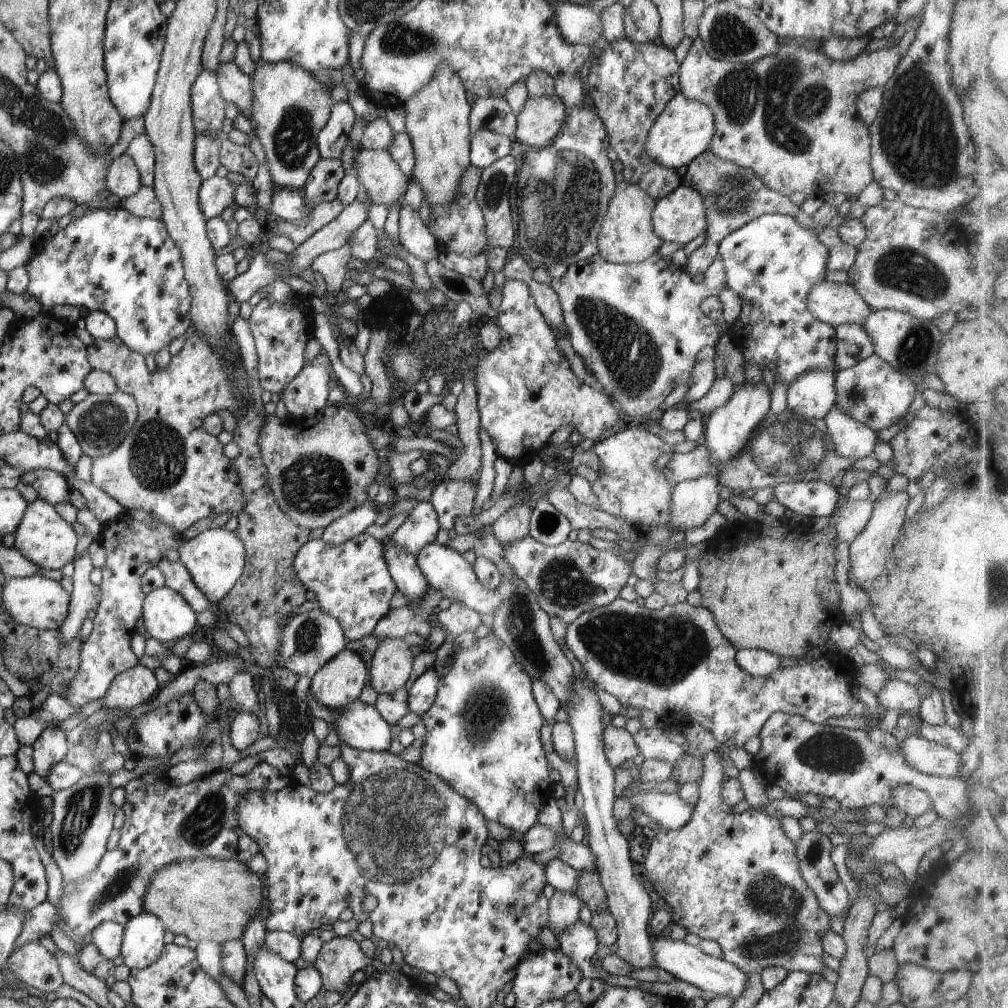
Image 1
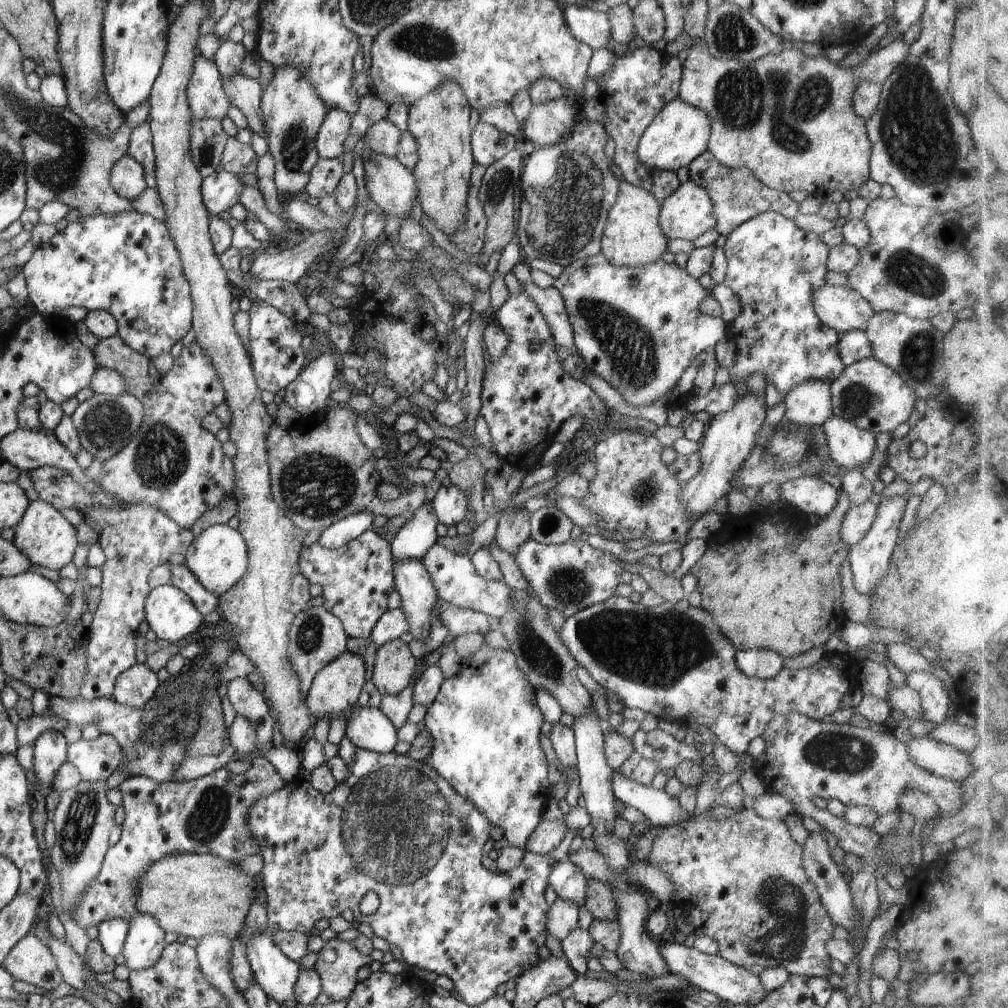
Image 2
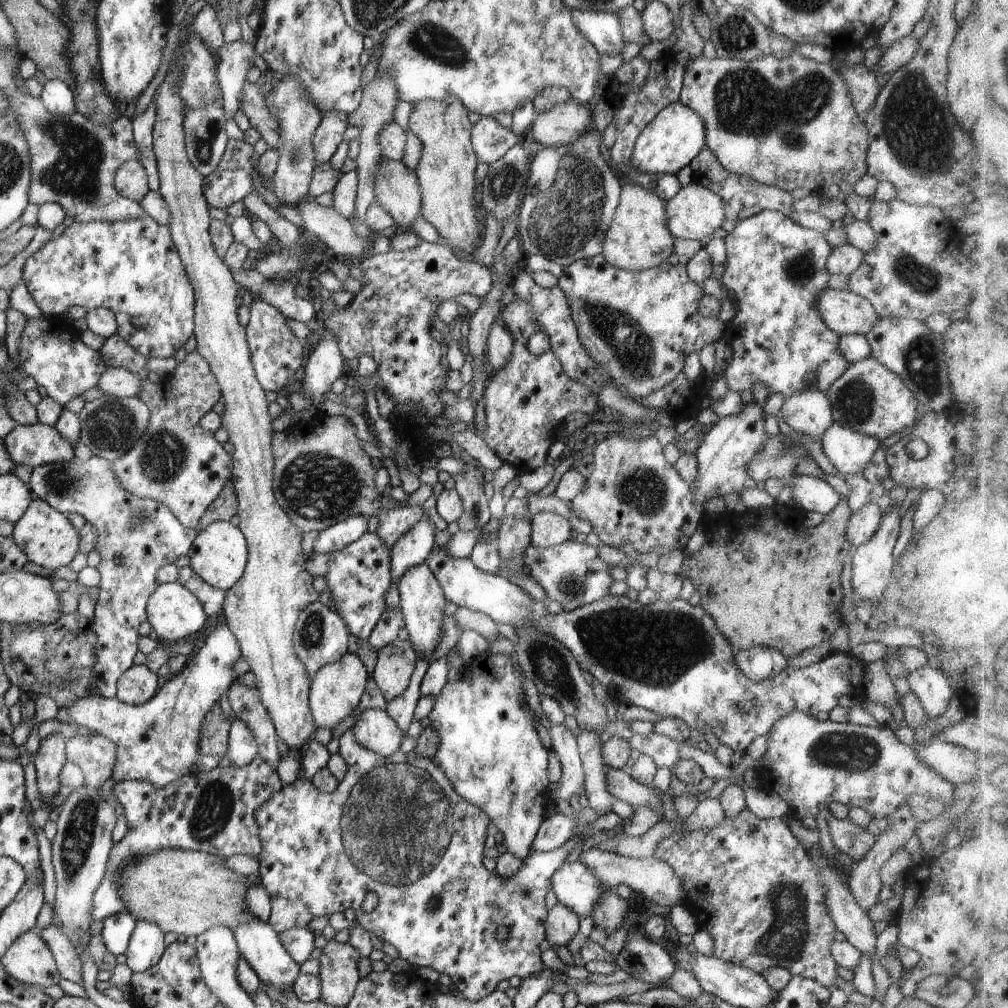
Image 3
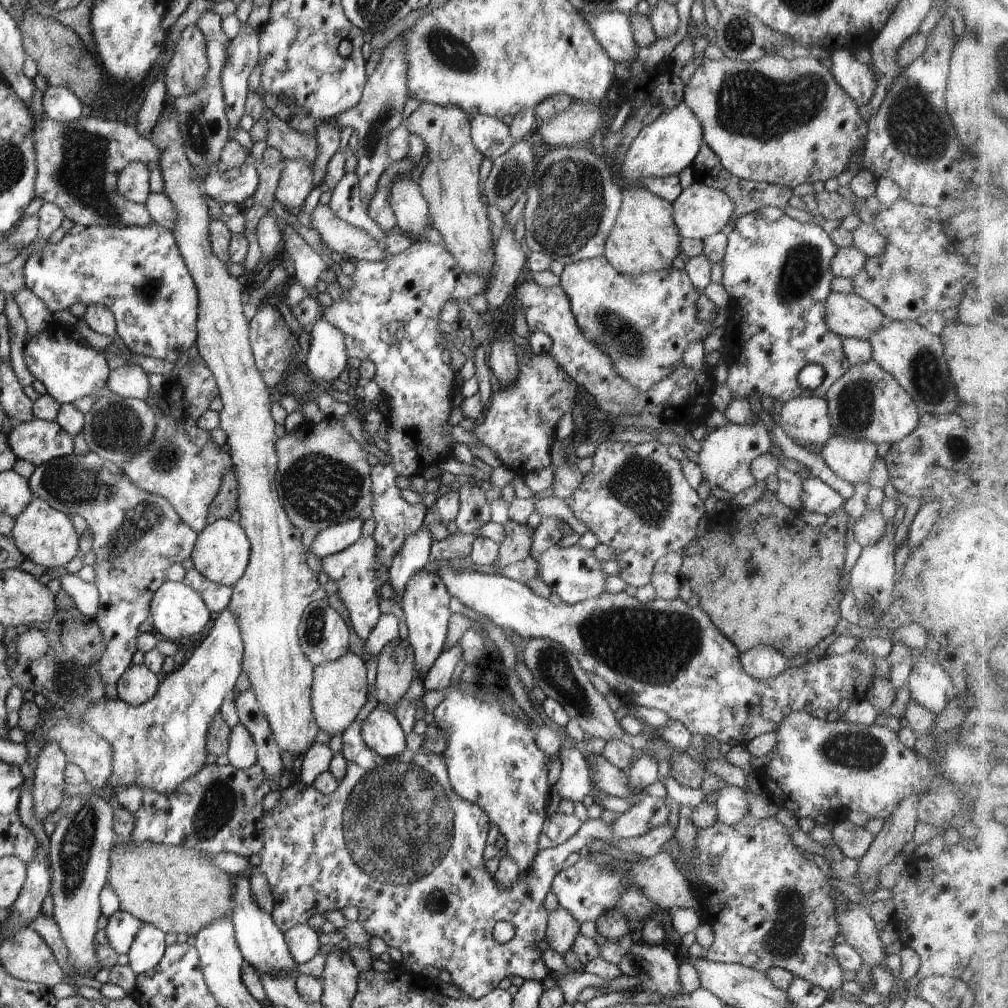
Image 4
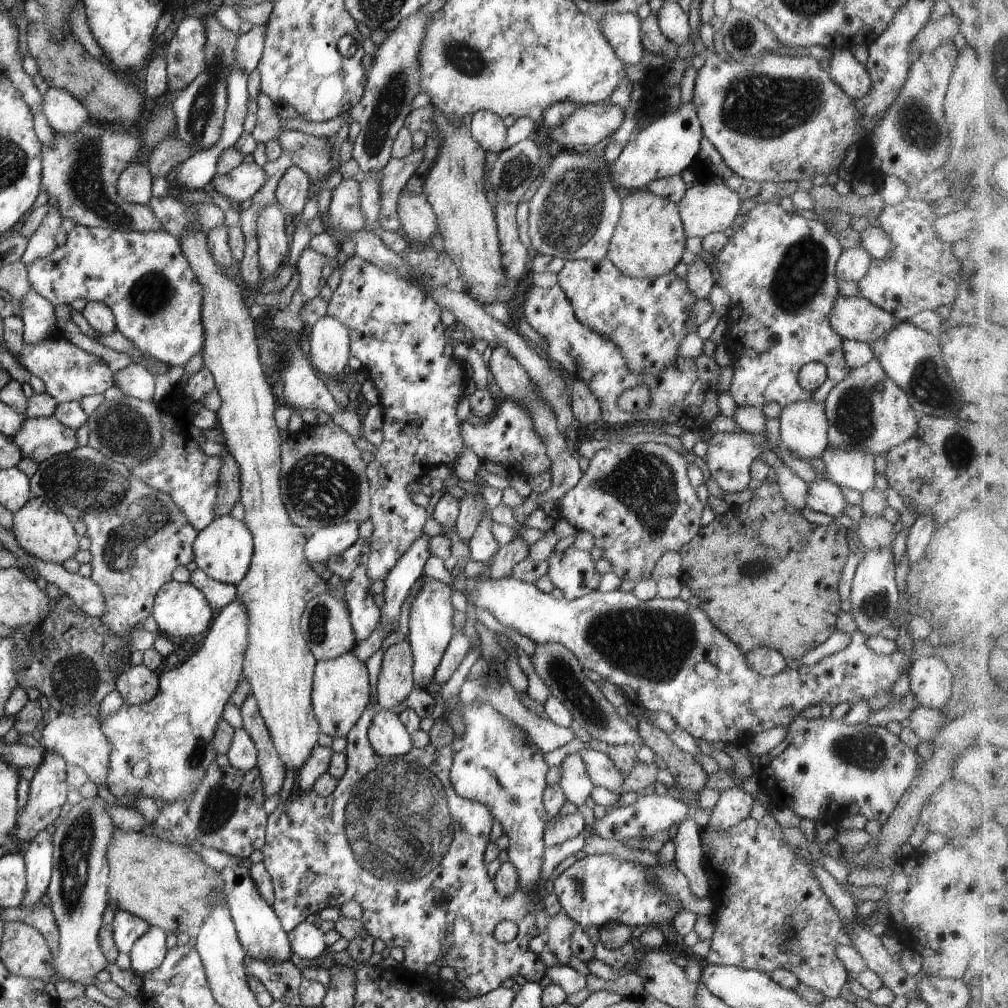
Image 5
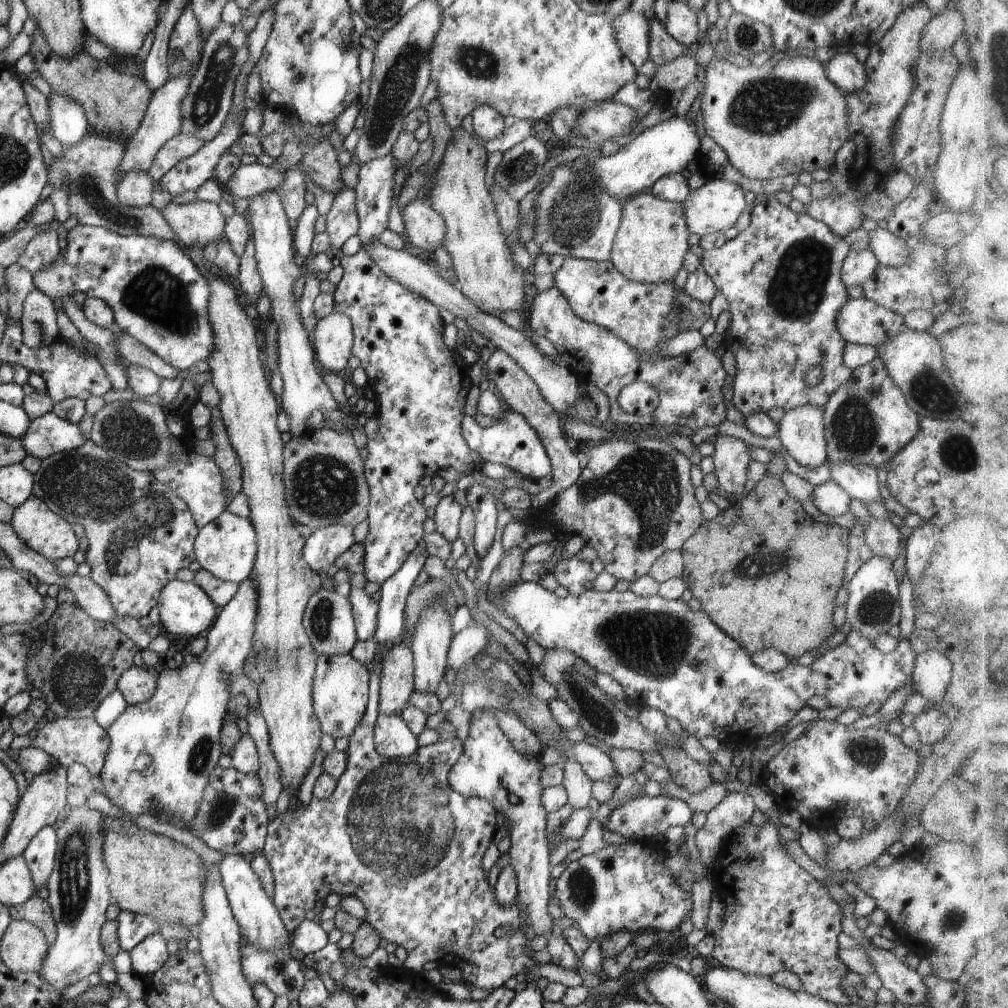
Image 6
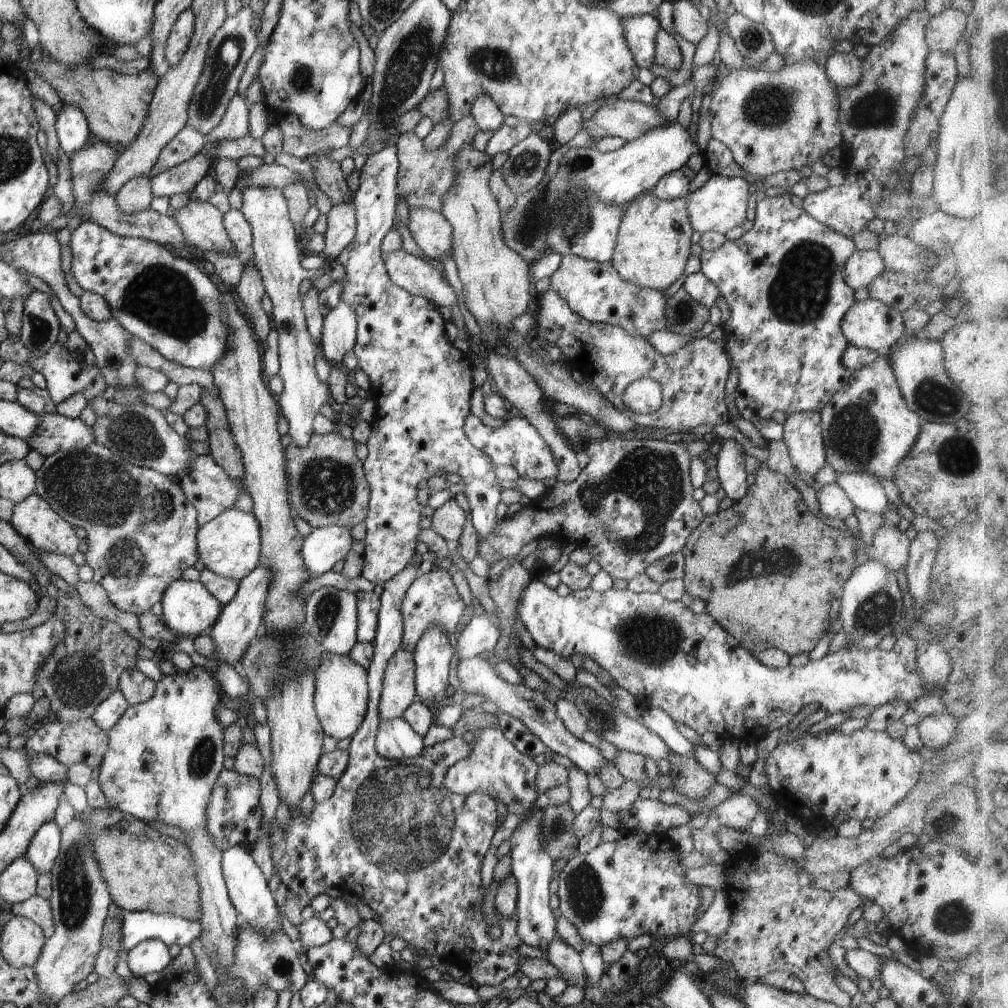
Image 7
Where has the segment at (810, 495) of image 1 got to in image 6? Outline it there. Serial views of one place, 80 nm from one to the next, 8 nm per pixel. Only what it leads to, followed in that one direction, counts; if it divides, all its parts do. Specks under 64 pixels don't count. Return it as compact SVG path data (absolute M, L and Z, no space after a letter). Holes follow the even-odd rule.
M830 480L813 488L813 503L828 517L846 514L850 508L851 496L836 482Z

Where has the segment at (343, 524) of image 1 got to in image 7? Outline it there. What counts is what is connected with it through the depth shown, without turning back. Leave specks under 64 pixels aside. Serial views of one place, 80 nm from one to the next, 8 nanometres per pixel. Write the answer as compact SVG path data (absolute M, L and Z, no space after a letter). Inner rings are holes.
M338 525L315 528L308 536L303 538L301 555L313 578L319 577L332 569L336 562L344 560L350 552L351 544L355 541L350 535L351 529Z

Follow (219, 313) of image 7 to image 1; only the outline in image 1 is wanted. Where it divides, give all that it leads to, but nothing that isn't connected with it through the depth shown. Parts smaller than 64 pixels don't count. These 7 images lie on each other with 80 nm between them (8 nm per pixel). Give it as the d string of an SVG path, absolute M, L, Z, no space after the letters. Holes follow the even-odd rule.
M121 206L88 210L82 217L59 229L54 236L38 241L37 249L29 260L25 264L29 274L26 292L41 302L43 310L50 311L56 304L72 304L79 309L104 311L115 320L120 340L144 356L155 355L168 348L170 342L184 334L192 324L192 297L181 252L168 236L161 219L137 217Z

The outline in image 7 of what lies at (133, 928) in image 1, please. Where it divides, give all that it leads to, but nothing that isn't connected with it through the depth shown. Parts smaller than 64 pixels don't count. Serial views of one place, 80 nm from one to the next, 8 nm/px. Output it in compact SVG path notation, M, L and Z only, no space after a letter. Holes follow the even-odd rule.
M146 939L128 951L128 964L134 977L162 972L171 962L169 946L163 940Z

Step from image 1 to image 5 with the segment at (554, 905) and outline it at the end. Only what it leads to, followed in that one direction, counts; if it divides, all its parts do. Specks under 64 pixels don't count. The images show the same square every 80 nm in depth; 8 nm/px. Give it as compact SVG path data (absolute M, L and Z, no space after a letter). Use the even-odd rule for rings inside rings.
M564 911L552 915L545 930L545 950L553 952L560 965L566 965L573 955L571 936L577 929L575 920Z

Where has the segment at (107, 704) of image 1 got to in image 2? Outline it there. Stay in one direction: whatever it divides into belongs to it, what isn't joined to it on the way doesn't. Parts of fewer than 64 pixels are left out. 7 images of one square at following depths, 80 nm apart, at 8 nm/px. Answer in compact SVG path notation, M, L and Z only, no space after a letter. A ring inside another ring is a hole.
M145 663L135 664L120 674L111 698L118 704L140 709L160 688L157 673ZM52 714L36 715L30 718L20 719L16 727L17 741L19 745L31 745L43 733L49 730L60 731L73 726L71 722L58 718Z

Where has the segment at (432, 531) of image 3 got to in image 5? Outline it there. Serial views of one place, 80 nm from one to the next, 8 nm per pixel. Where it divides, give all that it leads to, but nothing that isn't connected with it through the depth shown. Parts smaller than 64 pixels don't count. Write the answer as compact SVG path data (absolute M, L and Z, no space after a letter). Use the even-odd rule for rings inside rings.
M426 533L420 535L408 550L396 561L385 576L384 606L381 608L383 627L392 634L398 628L400 608L408 598L414 582L423 577L423 568L431 557L430 539Z

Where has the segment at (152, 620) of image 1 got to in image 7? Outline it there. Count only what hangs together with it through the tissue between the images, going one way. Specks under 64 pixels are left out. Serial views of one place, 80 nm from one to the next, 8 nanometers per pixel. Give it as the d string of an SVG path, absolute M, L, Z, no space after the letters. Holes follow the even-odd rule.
M182 578L167 586L161 603L163 623L182 636L201 635L216 622L223 607L200 581Z

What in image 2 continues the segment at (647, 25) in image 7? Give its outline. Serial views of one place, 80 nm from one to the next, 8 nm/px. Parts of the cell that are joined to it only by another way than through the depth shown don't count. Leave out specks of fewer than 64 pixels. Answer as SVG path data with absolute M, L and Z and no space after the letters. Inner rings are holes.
M568 5L562 8L564 22L571 35L598 50L606 46L611 38L611 22L605 12L596 12L588 7Z

